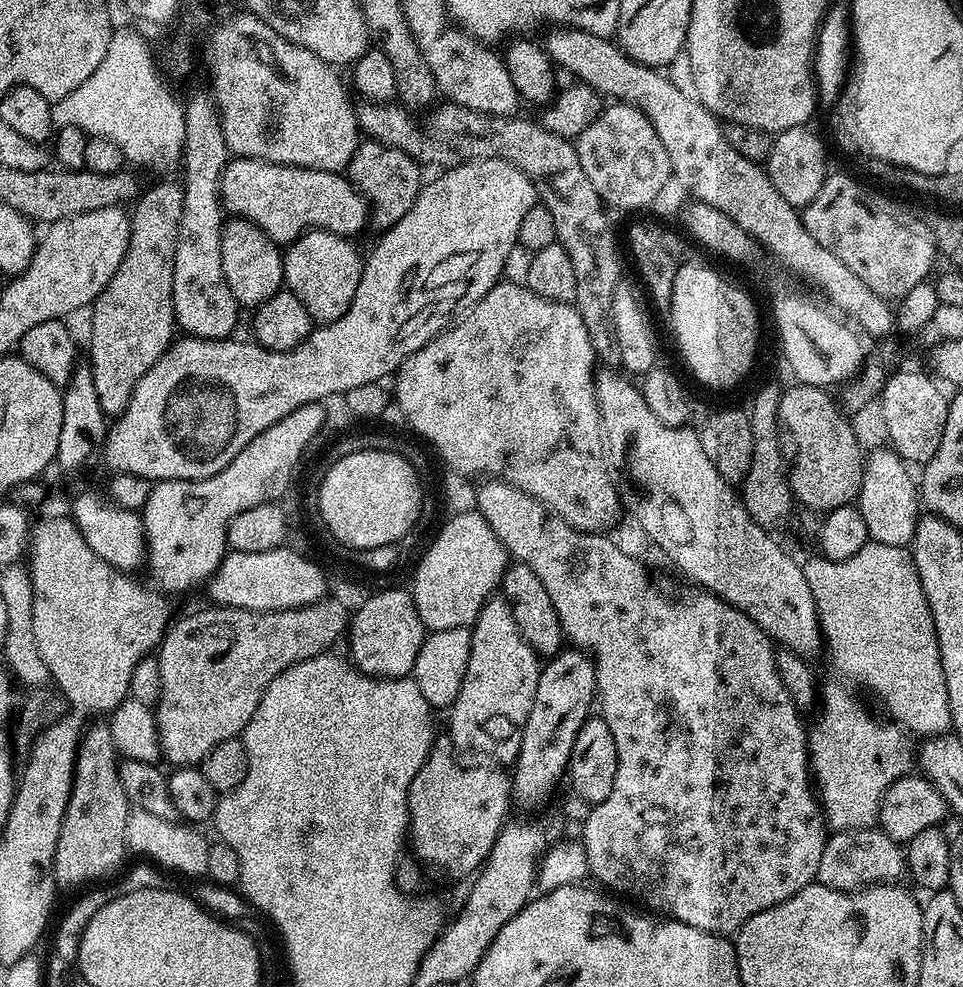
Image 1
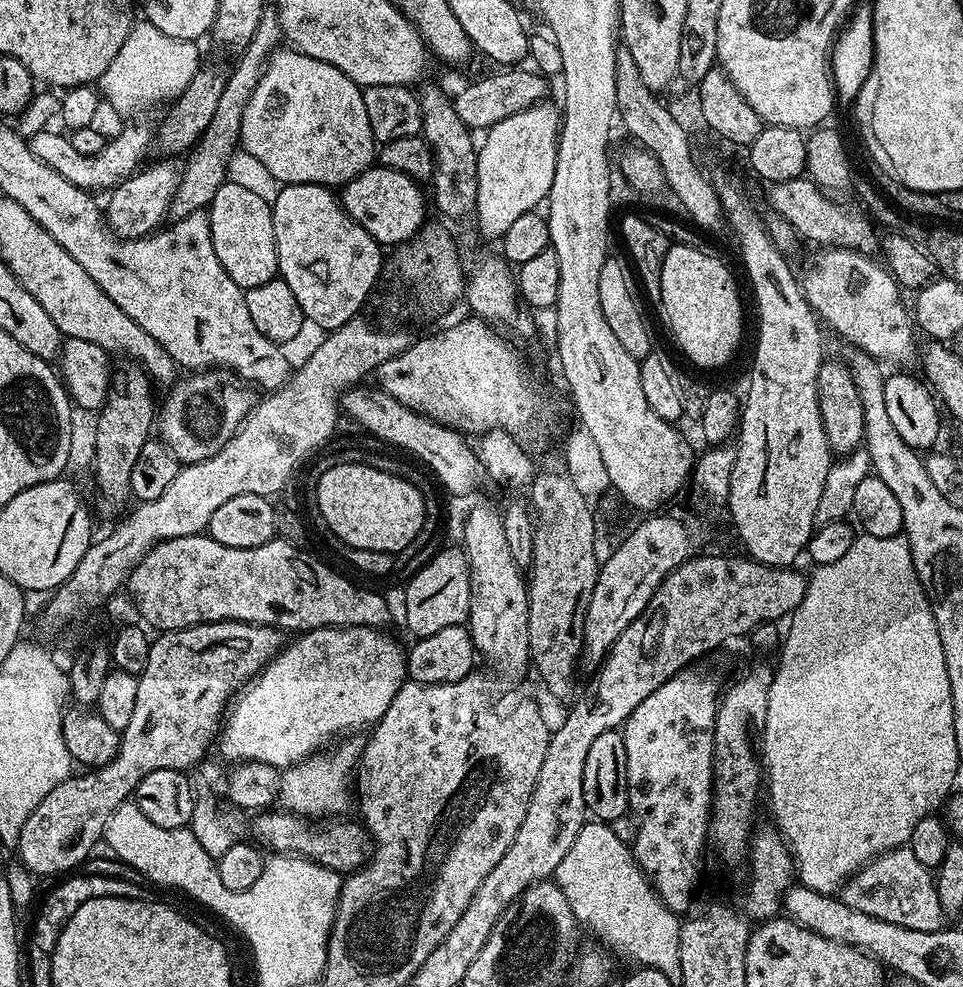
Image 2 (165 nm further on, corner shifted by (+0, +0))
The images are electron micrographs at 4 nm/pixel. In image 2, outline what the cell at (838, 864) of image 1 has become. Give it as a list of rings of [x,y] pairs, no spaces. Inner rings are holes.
[[[907,846],[884,852],[863,866],[845,883],[840,897],[851,909],[910,930],[936,932],[944,924],[944,911],[938,898],[935,877]]]

